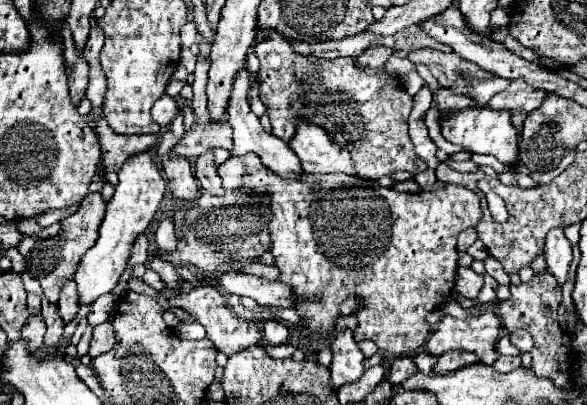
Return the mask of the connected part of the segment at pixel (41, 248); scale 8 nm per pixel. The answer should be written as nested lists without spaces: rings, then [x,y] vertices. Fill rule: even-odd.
[[[88,193],[84,197],[84,201],[80,203],[78,211],[70,217],[61,220],[61,231],[56,237],[48,237],[38,241],[32,251],[26,257],[26,271],[32,275],[32,279],[36,279],[48,301],[56,303],[58,301],[58,293],[60,293],[60,285],[64,279],[72,279],[76,273],[76,267],[82,259],[82,255],[96,243],[98,237],[98,229],[100,229],[100,221],[104,219],[104,209],[106,209],[106,201],[102,199],[102,193]],[[54,291],[54,295],[50,295]],[[54,297],[54,299],[50,299]]]

